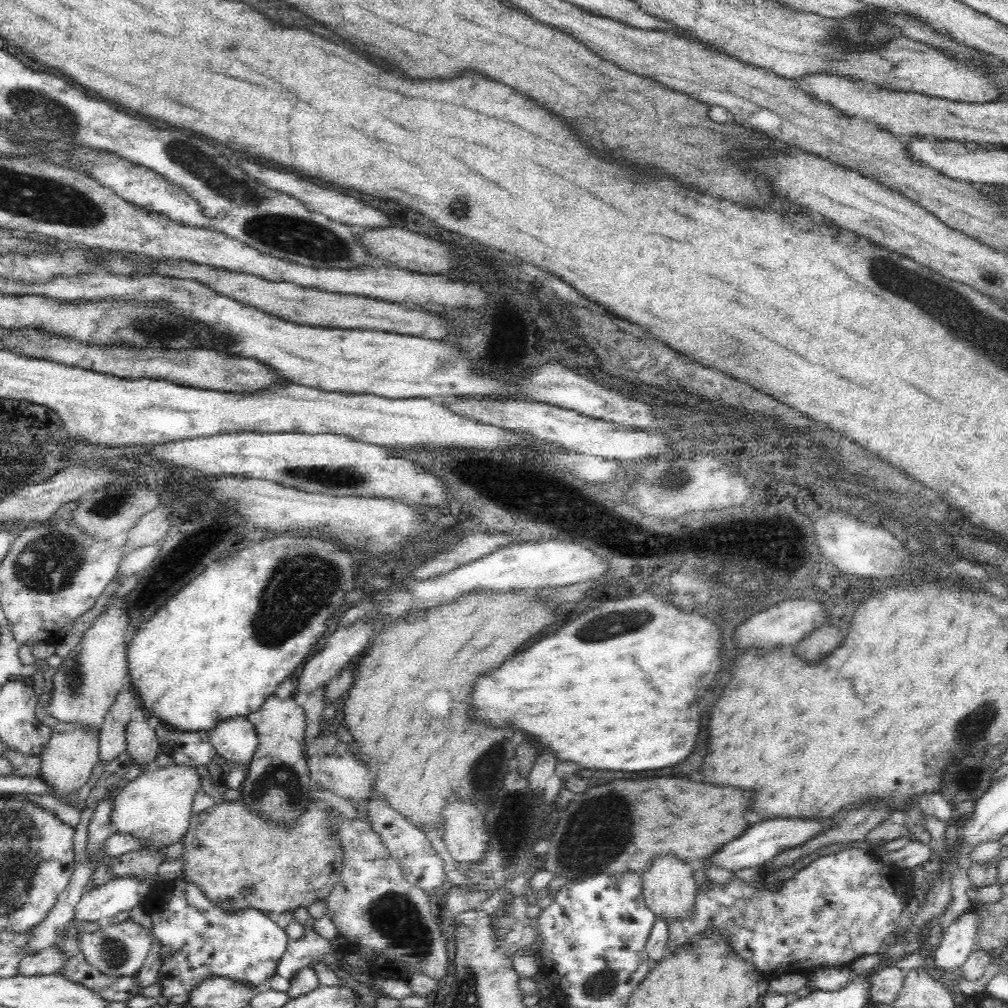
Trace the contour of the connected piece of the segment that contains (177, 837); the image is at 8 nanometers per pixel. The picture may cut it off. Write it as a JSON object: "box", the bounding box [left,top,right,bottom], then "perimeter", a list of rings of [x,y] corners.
{"box":[109,764,200,851],"perimeter":[[[174,764],[169,767],[148,768],[140,776],[128,782],[115,796],[109,817],[110,823],[116,829],[116,833],[136,837],[143,844],[138,851],[142,849],[150,850],[152,848],[156,851],[164,851],[173,844],[181,842],[188,832],[190,822],[194,817],[191,813],[193,796],[200,787],[200,776],[198,776],[196,770],[188,766]]]}

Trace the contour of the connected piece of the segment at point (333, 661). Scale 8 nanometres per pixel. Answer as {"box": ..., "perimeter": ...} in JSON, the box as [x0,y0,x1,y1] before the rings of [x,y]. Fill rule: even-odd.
{"box":[292,621,376,704],"perimeter":[[[358,621],[349,627],[334,630],[329,641],[326,642],[324,650],[315,654],[311,660],[304,664],[302,671],[298,672],[298,684],[295,686],[292,694],[294,700],[302,704],[315,690],[322,688],[334,675],[337,675],[351,662],[352,656],[356,656],[366,646],[368,640],[375,634],[375,631],[376,628],[372,628],[370,623],[362,623],[362,621]]]}

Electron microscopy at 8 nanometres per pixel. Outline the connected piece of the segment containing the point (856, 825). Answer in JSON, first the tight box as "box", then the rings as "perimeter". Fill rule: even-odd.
{"box":[761,805,891,875],"perimeter":[[[882,805],[878,810],[862,808],[862,810],[854,810],[854,812],[836,814],[830,829],[817,833],[799,846],[776,854],[772,861],[762,866],[761,871],[763,875],[780,871],[781,868],[794,865],[824,846],[838,843],[852,844],[858,840],[864,840],[864,837],[885,819],[888,819],[889,815],[891,815],[891,808],[888,805]]]}

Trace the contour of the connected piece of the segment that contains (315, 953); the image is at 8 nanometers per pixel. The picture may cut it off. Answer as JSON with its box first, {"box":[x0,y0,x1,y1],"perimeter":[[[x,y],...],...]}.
{"box":[277,919,339,982],"perimeter":[[[311,919],[304,926],[306,932],[302,938],[289,943],[278,963],[277,974],[289,982],[299,970],[310,966],[310,964],[324,963],[331,970],[339,967],[338,959],[330,958],[328,954],[329,942],[320,938],[312,929],[313,920]]]}

